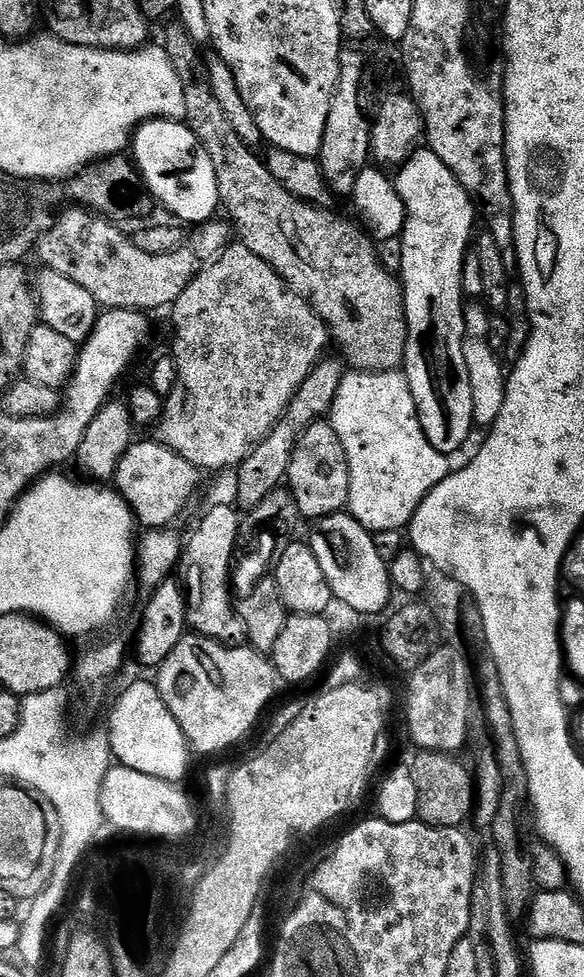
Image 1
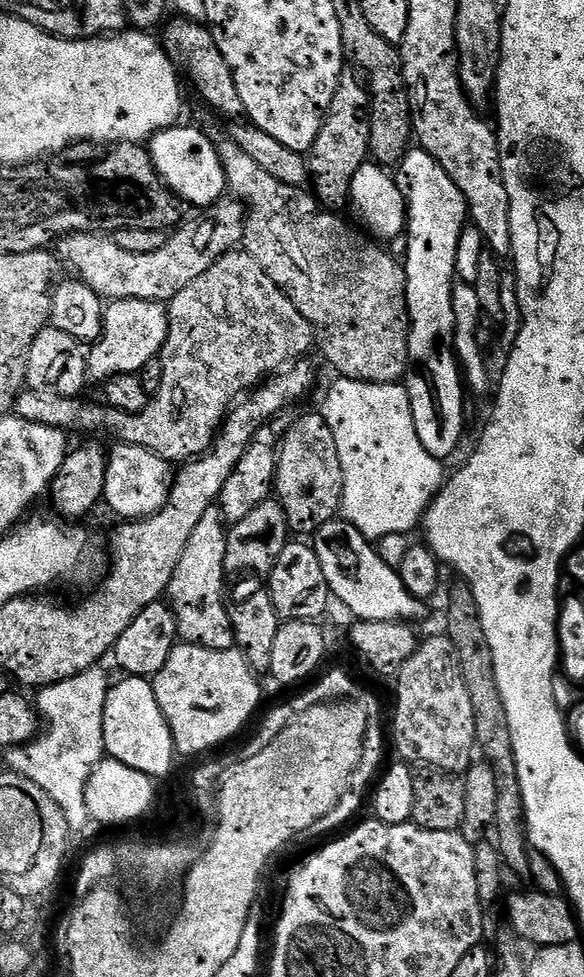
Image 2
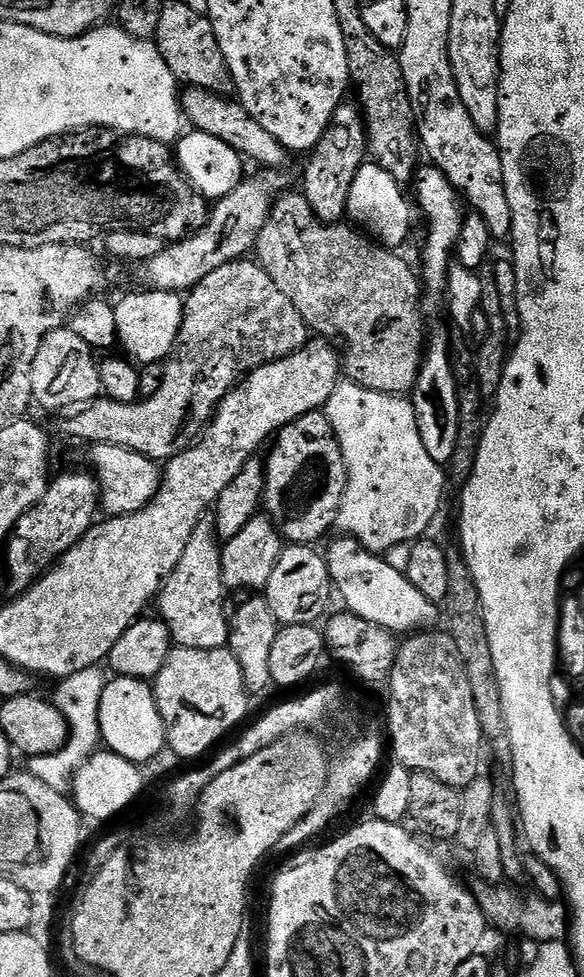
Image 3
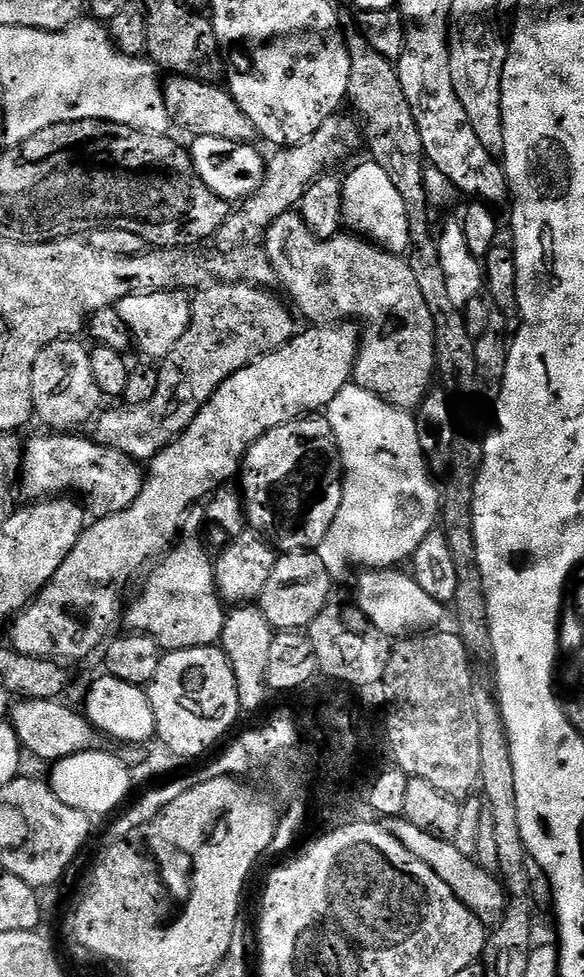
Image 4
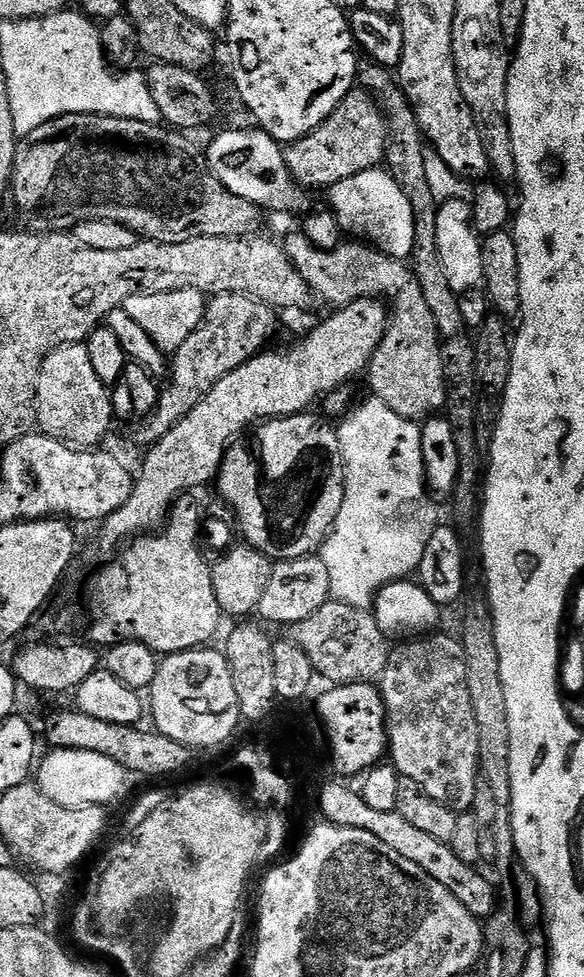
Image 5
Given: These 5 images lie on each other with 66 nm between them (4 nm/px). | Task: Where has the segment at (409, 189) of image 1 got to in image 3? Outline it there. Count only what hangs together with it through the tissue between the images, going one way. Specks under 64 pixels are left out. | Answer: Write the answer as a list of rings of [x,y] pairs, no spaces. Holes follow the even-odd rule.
[[[420,166],[416,169],[414,189],[416,188],[416,200],[420,203],[421,210],[428,215],[428,241],[424,244],[422,280],[426,285],[426,304],[431,309],[430,307],[436,308],[439,304],[441,307],[442,297],[448,286],[448,269],[454,260],[456,240],[460,237],[466,212],[462,207],[462,197],[455,186],[435,166],[424,167]],[[460,204],[462,209],[460,209]],[[436,336],[427,341],[424,367],[420,377],[410,393],[410,399],[416,411],[418,434],[422,434],[422,446],[426,446],[426,454],[434,458],[442,466],[452,463],[452,455],[458,446],[458,430],[460,429],[460,403],[456,379],[452,373],[453,357],[448,356],[448,344],[442,337]]]

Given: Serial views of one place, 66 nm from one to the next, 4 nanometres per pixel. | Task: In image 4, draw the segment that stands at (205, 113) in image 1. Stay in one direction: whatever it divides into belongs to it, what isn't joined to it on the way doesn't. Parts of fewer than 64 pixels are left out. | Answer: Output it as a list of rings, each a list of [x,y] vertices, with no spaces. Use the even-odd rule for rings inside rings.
[[[296,210],[282,214],[267,228],[262,247],[268,253],[277,281],[284,283],[301,317],[304,315],[316,326],[353,318],[364,320],[366,335],[352,371],[357,386],[381,396],[395,408],[419,409],[433,391],[432,379],[435,381],[438,376],[436,327],[407,259],[356,234],[319,240]]]

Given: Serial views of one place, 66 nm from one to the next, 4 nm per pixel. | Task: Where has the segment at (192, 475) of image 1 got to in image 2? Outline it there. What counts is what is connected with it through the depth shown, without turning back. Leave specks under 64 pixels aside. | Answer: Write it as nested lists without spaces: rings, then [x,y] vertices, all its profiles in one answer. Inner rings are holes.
[[[119,442],[111,446],[113,448],[108,452],[103,503],[109,504],[113,514],[121,516],[119,519],[124,522],[144,520],[148,516],[158,514],[158,510],[166,506],[172,493],[173,465],[142,446]]]

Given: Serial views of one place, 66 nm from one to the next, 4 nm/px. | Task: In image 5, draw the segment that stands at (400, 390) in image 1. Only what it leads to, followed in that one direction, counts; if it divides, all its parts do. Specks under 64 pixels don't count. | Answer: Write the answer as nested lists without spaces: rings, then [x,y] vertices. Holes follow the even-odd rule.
[[[368,398],[365,404],[354,408],[338,424],[344,459],[342,510],[338,510],[338,518],[334,518],[334,526],[324,539],[318,555],[322,562],[326,562],[326,574],[330,574],[331,599],[346,606],[371,609],[377,594],[385,586],[407,581],[419,569],[426,542],[430,542],[430,534],[434,534],[438,527],[437,501],[430,495],[424,478],[421,425],[394,414],[386,402],[375,398]]]

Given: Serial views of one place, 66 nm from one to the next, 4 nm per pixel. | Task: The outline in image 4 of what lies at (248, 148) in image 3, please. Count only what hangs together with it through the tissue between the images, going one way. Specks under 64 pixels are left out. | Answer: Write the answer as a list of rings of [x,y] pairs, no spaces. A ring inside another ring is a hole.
[[[169,75],[163,81],[164,101],[171,123],[189,132],[189,137],[209,136],[210,138],[230,138],[241,142],[252,142],[258,133],[254,122],[242,114],[242,106],[234,102],[227,87],[216,82],[190,78],[189,76]]]

